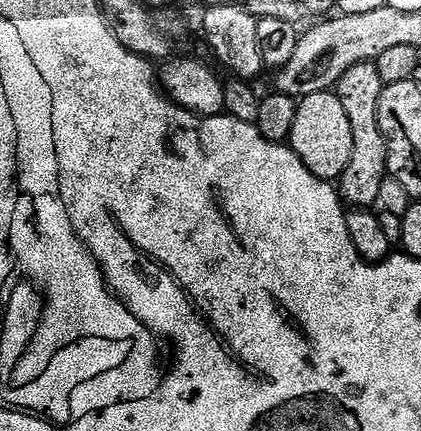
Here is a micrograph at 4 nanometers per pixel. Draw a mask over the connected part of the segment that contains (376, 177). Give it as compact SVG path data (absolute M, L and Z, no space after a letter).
M369 62L346 70L334 89L346 109L346 118L350 118L350 131L354 134L354 154L350 154L350 166L340 175L338 191L343 203L356 210L368 210L377 203L382 182L390 175L386 138L378 126L378 98L382 98L384 85L375 63Z

